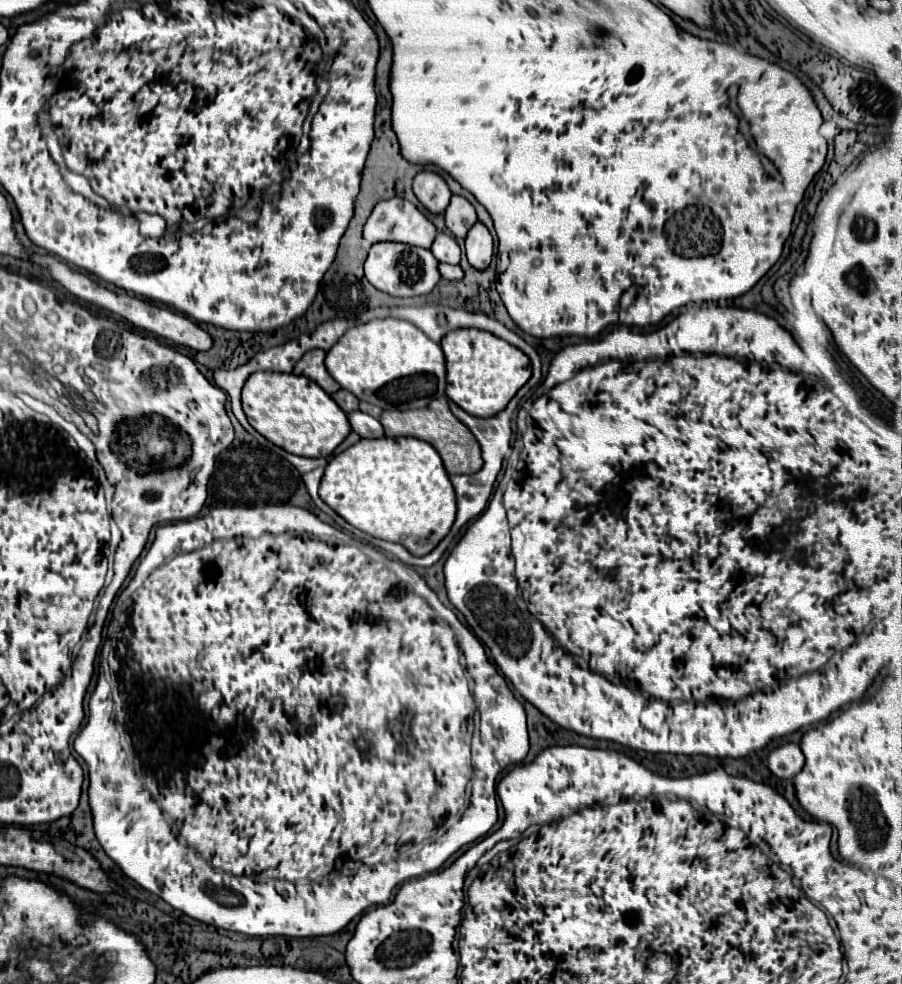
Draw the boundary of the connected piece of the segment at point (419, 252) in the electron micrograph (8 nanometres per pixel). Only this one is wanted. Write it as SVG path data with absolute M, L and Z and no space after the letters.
M377 243L369 249L367 261L365 261L365 277L369 283L393 297L417 297L427 295L441 279L437 271L437 263L433 259L433 253L429 249L419 247L405 247L403 243Z

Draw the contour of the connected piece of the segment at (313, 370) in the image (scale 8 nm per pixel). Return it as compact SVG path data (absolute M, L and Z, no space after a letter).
M311 349L307 351L301 361L297 361L293 373L295 375L305 375L309 377L311 381L319 383L323 391L327 391L329 395L333 395L335 391L339 391L339 383L325 371L325 365L323 365L323 357L325 357L325 351L323 349Z

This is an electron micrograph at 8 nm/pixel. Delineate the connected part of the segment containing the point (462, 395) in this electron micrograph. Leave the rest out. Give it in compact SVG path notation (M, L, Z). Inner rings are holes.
M453 329L441 339L441 349L445 353L447 369L445 395L463 411L477 417L497 415L497 411L509 403L531 375L527 355L493 333L479 329Z

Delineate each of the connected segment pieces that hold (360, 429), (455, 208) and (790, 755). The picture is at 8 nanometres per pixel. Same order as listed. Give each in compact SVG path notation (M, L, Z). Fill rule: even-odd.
M353 411L347 417L349 417L349 423L351 423L351 429L359 437L367 437L367 439L383 437L383 427L375 417L371 417L371 415L363 413L363 411Z
M453 195L451 203L449 203L447 211L445 211L445 225L447 225L447 229L455 237L465 239L465 235L473 227L473 223L477 223L477 215L475 215L473 205L465 197Z
M787 743L773 749L767 757L767 767L779 779L793 779L805 765L805 755L801 753L799 745Z

